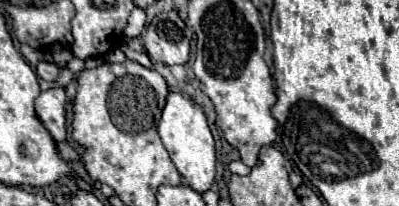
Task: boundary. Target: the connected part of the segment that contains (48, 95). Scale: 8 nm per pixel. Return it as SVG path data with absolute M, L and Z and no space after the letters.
M62 85L42 91L36 97L36 115L56 141L66 139L66 93Z

